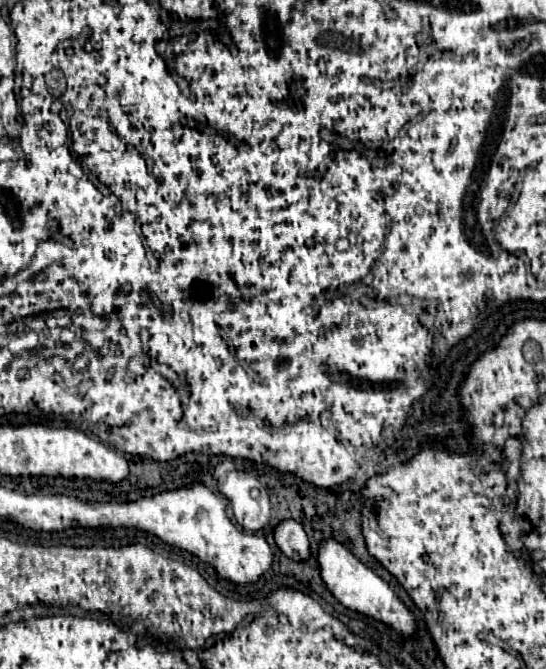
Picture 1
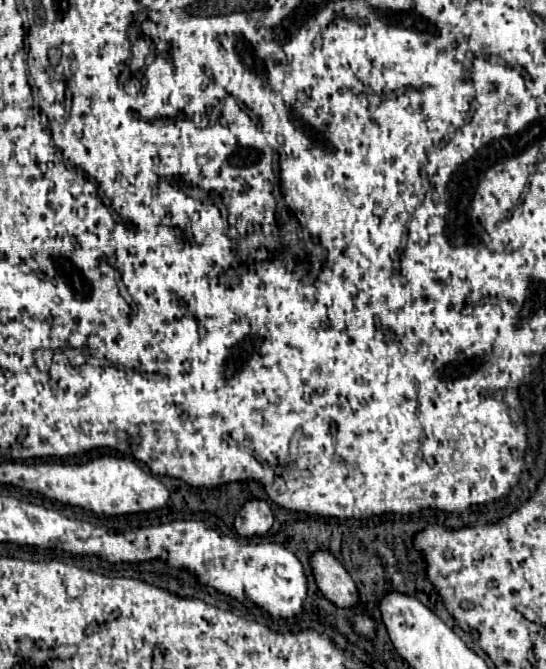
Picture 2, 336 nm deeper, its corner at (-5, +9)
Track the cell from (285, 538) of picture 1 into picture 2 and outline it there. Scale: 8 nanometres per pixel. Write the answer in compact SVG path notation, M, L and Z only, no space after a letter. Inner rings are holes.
M316 550L310 556L312 574L320 592L340 608L356 606L358 590L346 568L328 550Z

